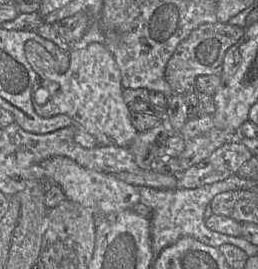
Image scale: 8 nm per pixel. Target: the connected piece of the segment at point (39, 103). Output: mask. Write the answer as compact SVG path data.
M28 40L25 44L25 55L37 75L50 81L47 88L40 88L33 93L34 109L41 117L51 118L60 114L68 115L76 123L77 128L83 128L91 134L98 145L122 148L128 148L131 145L138 132L132 124L131 110L123 98L121 71L105 44L94 42L83 49L72 50L69 54L70 66L63 74L56 72L56 60L38 42Z

